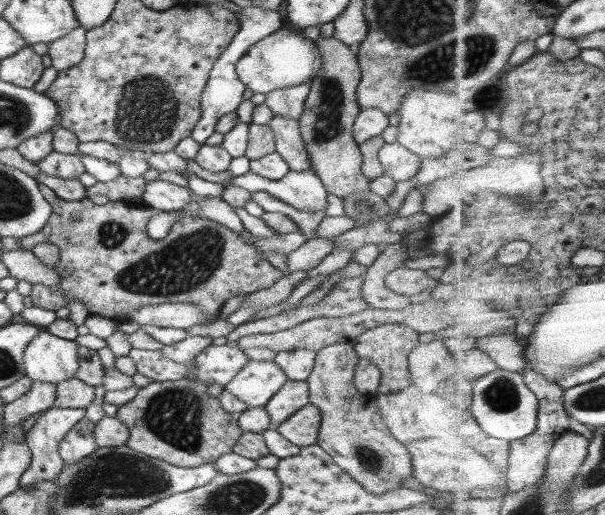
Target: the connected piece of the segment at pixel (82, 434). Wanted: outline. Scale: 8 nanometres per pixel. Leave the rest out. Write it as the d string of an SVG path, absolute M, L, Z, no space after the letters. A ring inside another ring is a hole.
M84 417L68 431L60 442L59 455L65 464L73 464L91 455L97 448L94 439L94 423Z

